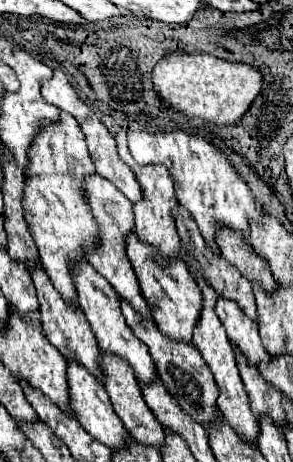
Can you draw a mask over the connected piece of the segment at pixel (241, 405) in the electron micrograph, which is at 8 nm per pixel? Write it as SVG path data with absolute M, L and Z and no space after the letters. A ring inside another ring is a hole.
M192 273L192 277L196 279L200 291L202 291L202 313L196 321L194 333L192 333L192 343L196 345L196 349L200 351L200 355L204 357L204 363L210 367L216 385L220 389L220 397L218 397L218 405L220 405L220 413L224 415L224 419L236 429L236 433L244 435L248 441L252 441L256 445L256 437L258 437L258 419L254 417L254 413L250 411L250 399L248 393L244 389L244 383L238 375L238 367L234 361L234 351L230 347L230 341L226 337L224 325L220 323L220 319L216 317L214 305L216 305L216 291L208 289L208 285L204 285L204 277L196 277L196 273Z

